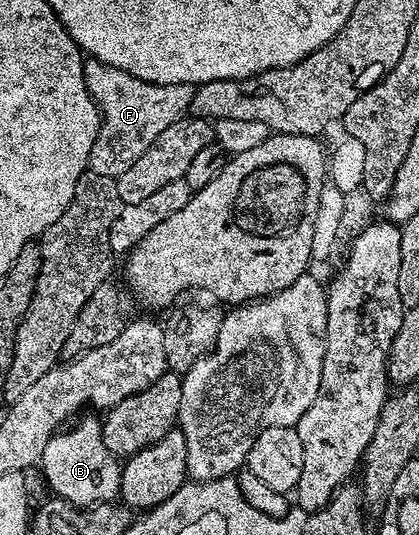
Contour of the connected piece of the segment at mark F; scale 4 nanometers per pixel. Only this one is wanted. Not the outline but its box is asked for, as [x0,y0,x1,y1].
[83,58,193,179]

